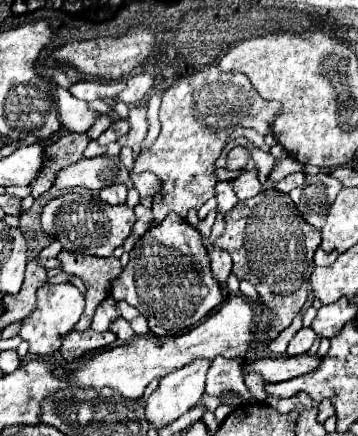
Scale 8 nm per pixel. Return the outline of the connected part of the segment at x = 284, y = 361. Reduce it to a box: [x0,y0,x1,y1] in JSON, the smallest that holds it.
[244,355,320,383]

